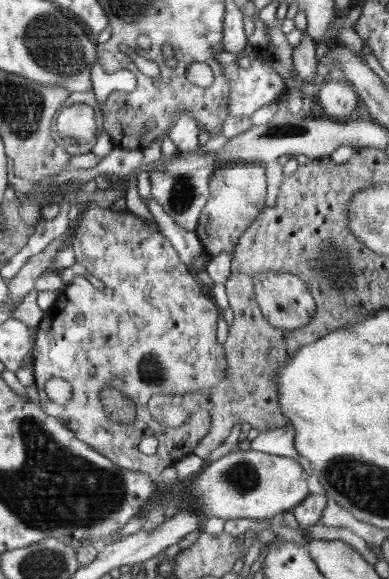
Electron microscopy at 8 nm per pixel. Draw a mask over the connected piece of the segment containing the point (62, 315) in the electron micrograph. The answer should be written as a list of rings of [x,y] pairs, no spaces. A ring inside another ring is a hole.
[[[89,204],[83,212],[79,212],[79,220],[73,228],[73,242],[69,244],[75,254],[75,264],[81,264],[89,276],[97,278],[101,288],[93,288],[89,282],[85,282],[81,276],[75,276],[67,288],[63,288],[63,294],[55,302],[55,308],[49,308],[35,334],[35,348],[31,352],[31,366],[35,376],[35,386],[39,394],[39,406],[45,414],[59,418],[67,428],[75,432],[75,436],[85,444],[91,446],[95,452],[109,458],[115,466],[123,470],[133,470],[147,474],[153,482],[159,480],[159,474],[173,466],[179,460],[151,460],[151,456],[145,456],[137,450],[137,444],[145,436],[159,438],[165,430],[159,430],[159,426],[149,418],[149,412],[145,408],[145,402],[149,398],[135,398],[135,396],[151,396],[155,392],[161,394],[187,394],[205,390],[211,386],[217,386],[225,370],[225,358],[221,344],[217,344],[215,336],[215,306],[209,298],[203,296],[201,288],[193,280],[193,276],[187,272],[185,264],[179,260],[179,254],[175,254],[175,248],[163,234],[151,232],[149,224],[137,216],[133,216],[127,210],[113,212],[109,208],[97,208],[95,204]],[[49,378],[63,378],[71,384],[73,394],[67,404],[53,404],[45,394],[45,382]],[[95,390],[119,390],[125,396],[131,396],[137,408],[137,420],[131,424],[131,430],[127,434],[115,434],[115,428],[109,428],[105,422],[103,412],[99,412],[99,398]]]

